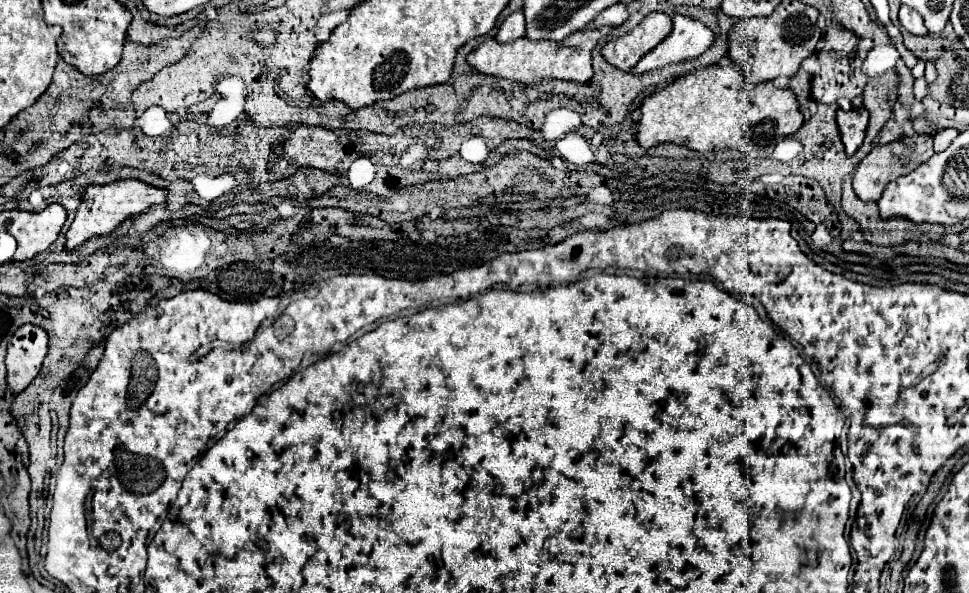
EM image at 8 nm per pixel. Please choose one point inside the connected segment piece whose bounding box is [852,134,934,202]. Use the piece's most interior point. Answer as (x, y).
(885, 163)

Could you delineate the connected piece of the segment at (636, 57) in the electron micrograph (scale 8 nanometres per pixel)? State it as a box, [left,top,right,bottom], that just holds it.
[602,12,672,72]

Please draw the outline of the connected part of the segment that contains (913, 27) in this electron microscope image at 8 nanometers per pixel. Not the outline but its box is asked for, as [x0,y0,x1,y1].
[900,6,928,36]

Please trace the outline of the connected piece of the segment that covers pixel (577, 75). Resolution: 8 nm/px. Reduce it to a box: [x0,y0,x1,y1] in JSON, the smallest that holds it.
[468,28,608,82]

